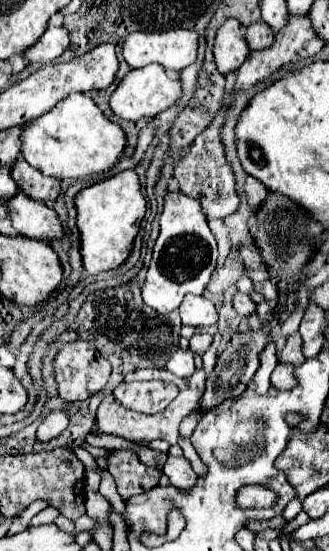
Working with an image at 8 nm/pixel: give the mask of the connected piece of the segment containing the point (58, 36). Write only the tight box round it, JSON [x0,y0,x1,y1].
[23,25,69,65]

